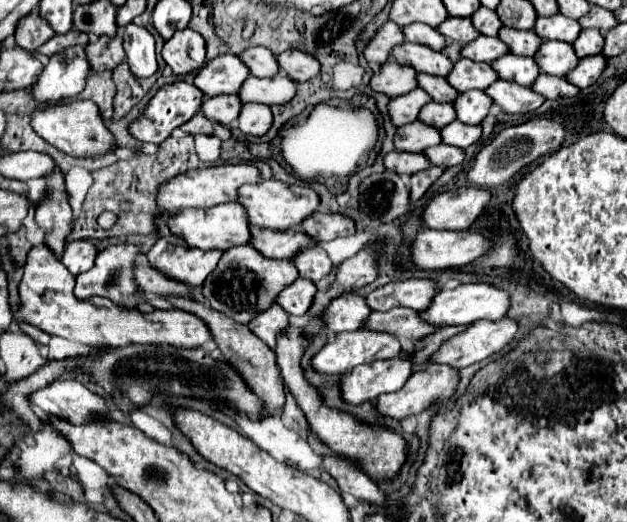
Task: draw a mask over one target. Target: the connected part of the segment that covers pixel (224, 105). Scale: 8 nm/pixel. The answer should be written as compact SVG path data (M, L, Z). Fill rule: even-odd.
M215 95L215 97L205 99L201 107L203 107L203 115L207 119L229 125L231 121L237 119L243 103L241 103L241 99L237 99L237 95Z

